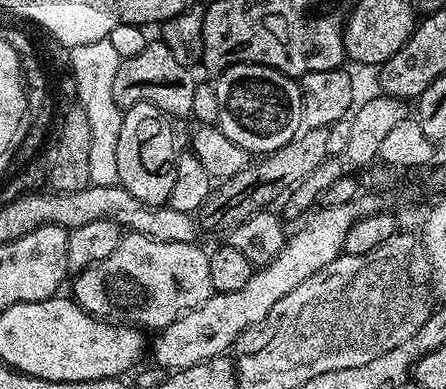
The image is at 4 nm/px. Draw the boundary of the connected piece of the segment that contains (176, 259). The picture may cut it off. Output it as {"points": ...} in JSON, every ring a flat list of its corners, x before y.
{"points":[[123,234,118,248,104,261,73,276,72,298,89,315,157,333,215,294,208,273,209,254,198,246,197,242,156,241,143,235]]}

